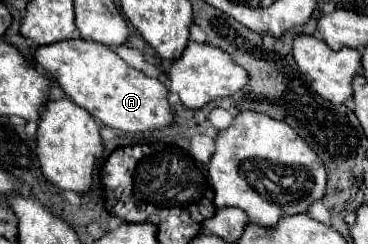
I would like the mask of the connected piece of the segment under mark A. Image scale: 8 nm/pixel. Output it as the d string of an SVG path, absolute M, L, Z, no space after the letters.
M65 39L33 49L35 65L49 73L53 81L83 109L97 117L103 125L127 133L159 129L173 123L167 101L167 87L157 79L129 67L111 47L89 39Z

